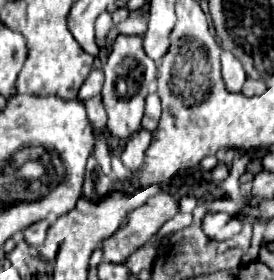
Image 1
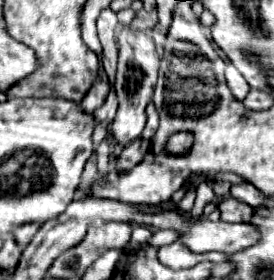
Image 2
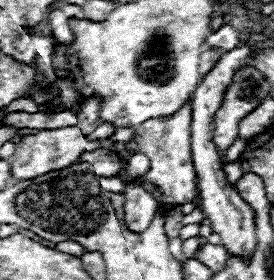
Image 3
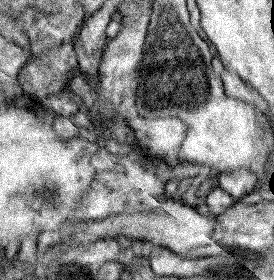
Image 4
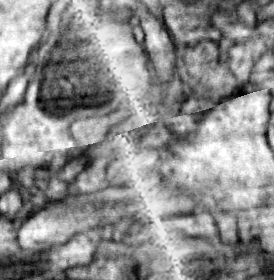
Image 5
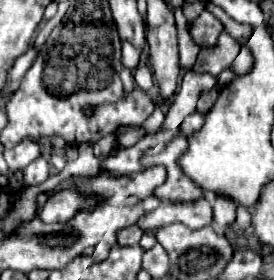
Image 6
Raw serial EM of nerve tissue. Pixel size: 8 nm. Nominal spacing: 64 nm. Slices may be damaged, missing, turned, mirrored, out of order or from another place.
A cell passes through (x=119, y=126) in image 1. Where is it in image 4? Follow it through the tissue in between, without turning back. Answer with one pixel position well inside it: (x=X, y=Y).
(x=122, y=57)

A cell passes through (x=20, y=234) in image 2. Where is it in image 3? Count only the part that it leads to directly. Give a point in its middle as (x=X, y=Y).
(x=209, y=58)

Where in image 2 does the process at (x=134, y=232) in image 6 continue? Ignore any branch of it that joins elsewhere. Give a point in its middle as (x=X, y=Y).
(x=163, y=237)

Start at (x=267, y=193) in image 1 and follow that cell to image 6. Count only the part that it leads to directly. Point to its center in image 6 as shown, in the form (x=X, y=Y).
(x=36, y=172)

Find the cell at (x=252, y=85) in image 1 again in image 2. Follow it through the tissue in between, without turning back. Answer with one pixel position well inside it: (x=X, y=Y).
(x=257, y=100)

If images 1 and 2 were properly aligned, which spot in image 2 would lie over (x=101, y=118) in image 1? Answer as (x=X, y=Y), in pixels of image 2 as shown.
(x=104, y=129)

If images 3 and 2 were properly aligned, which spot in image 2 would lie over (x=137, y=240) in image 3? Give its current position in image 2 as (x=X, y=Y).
(x=206, y=136)

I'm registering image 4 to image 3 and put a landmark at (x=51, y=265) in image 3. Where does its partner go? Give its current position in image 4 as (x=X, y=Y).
(x=231, y=48)

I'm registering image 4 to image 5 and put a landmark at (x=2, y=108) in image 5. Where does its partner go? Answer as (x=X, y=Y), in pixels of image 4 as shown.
(x=247, y=99)

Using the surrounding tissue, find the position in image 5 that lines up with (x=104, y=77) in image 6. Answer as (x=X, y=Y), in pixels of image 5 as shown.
(x=103, y=93)

